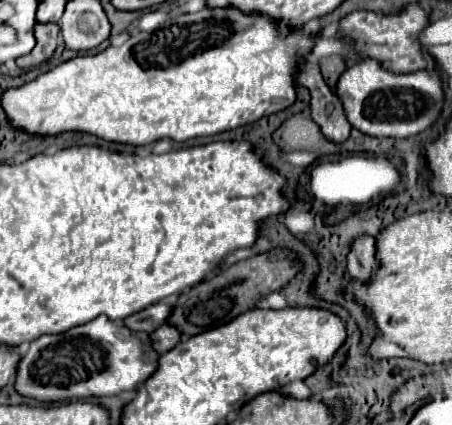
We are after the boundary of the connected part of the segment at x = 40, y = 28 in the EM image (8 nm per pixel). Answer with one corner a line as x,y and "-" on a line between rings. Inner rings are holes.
36,24
36,46
30,54
20,56
16,64
20,68
32,68
46,62
58,46
58,32
60,32
58,24

